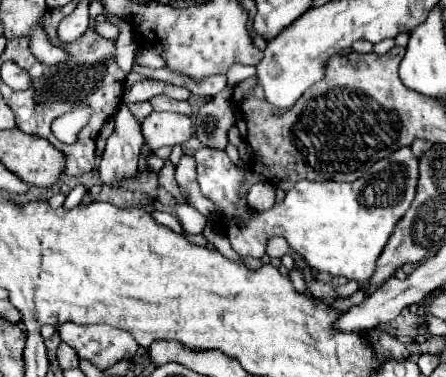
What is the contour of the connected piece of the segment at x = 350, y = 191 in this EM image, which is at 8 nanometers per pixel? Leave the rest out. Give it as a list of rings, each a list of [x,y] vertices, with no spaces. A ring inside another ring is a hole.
[[[404,146],[376,162],[352,184],[300,180],[286,192],[282,204],[274,204],[266,212],[250,212],[246,198],[238,194],[244,170],[240,170],[224,150],[200,148],[194,158],[200,192],[218,206],[222,230],[240,256],[260,258],[266,252],[266,240],[278,234],[318,272],[346,276],[356,282],[368,282],[372,278],[376,260],[392,236],[392,230],[410,208],[418,182],[418,158],[412,154],[410,146]]]

